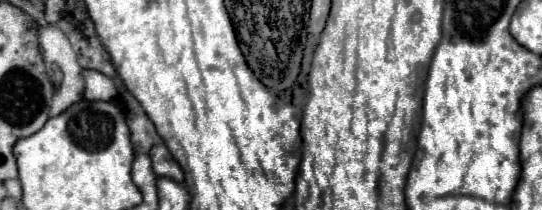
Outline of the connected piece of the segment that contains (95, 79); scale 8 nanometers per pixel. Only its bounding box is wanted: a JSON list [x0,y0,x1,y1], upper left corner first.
[84,70,118,100]

